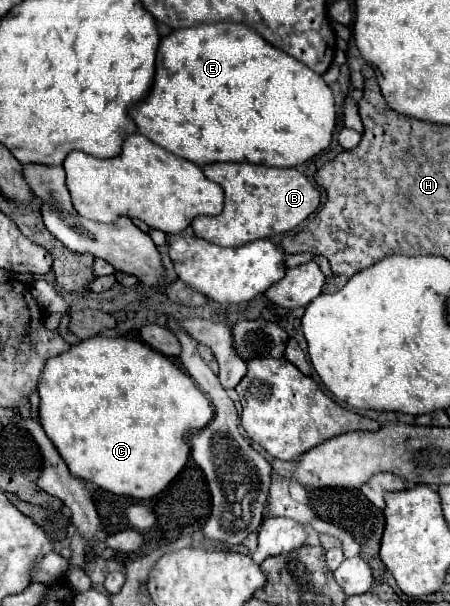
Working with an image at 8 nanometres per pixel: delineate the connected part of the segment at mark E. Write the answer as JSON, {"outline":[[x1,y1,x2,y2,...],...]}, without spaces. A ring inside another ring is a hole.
{"outline":[[234,22,198,24,164,36,150,94,128,112,144,136,198,166,212,162,298,166,328,148,336,126,334,96,322,76,266,44,252,28]]}

